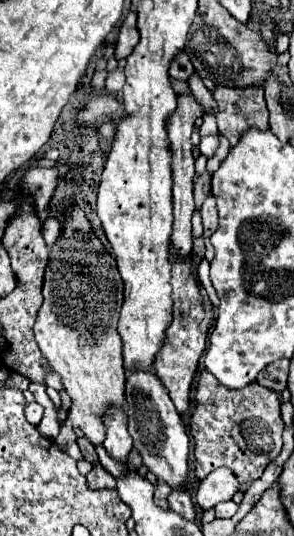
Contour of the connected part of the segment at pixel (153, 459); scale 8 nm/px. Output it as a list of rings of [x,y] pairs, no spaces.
[[[153,370],[127,372],[125,402],[129,414],[129,434],[143,458],[143,464],[157,478],[165,480],[171,488],[185,488],[189,476],[189,466],[187,466],[189,438],[183,420],[167,394],[167,388],[159,382],[159,376]]]

